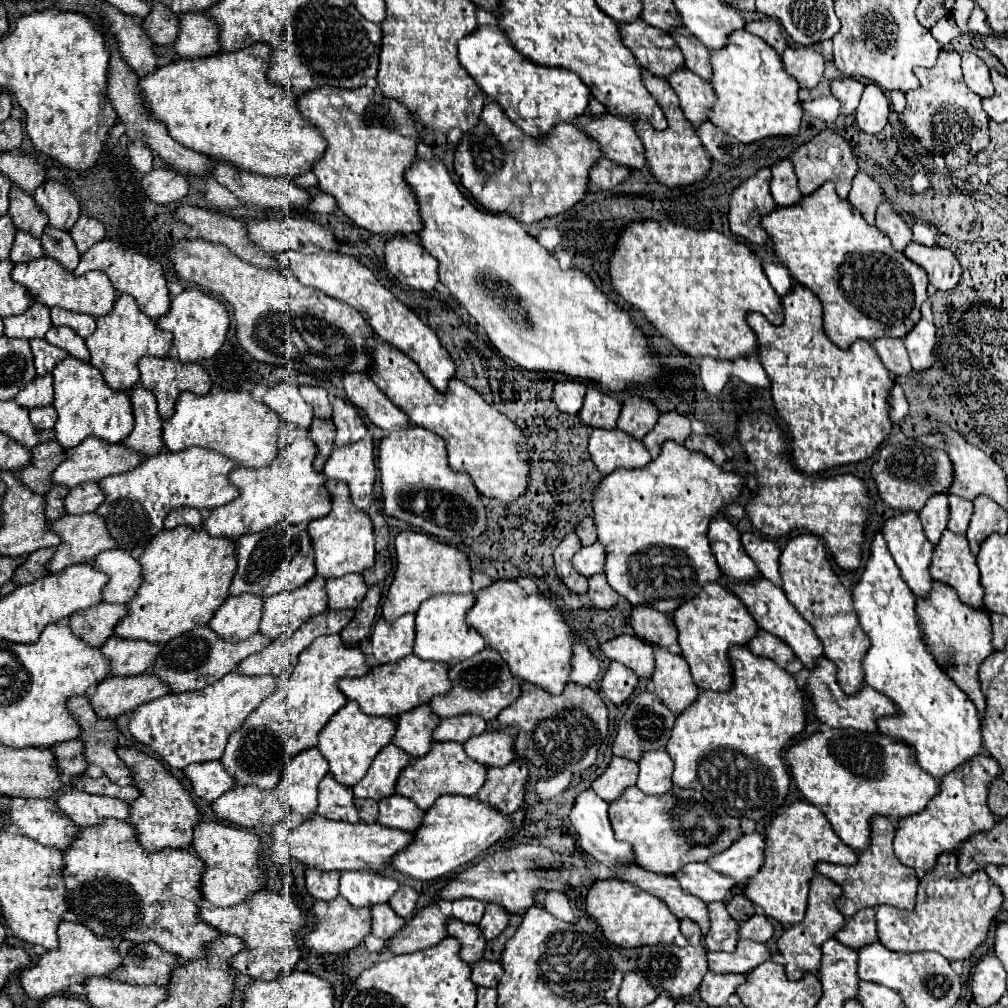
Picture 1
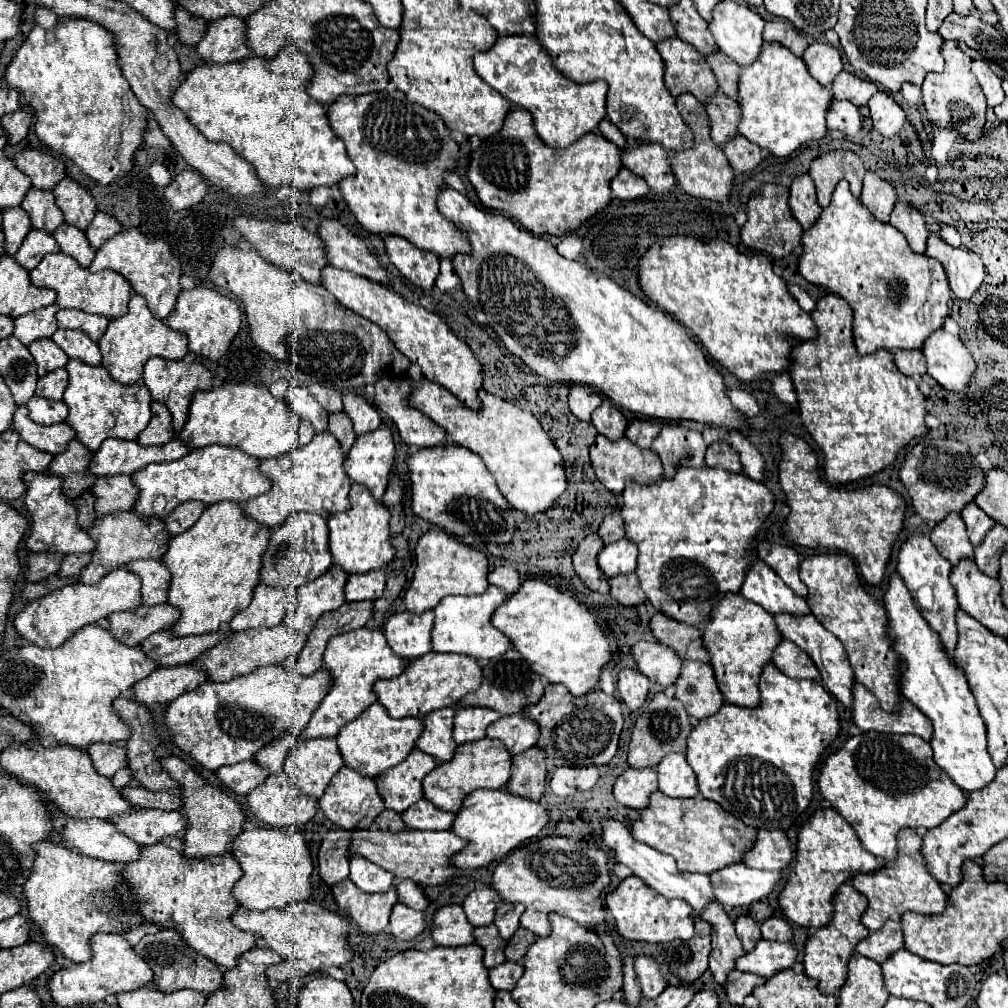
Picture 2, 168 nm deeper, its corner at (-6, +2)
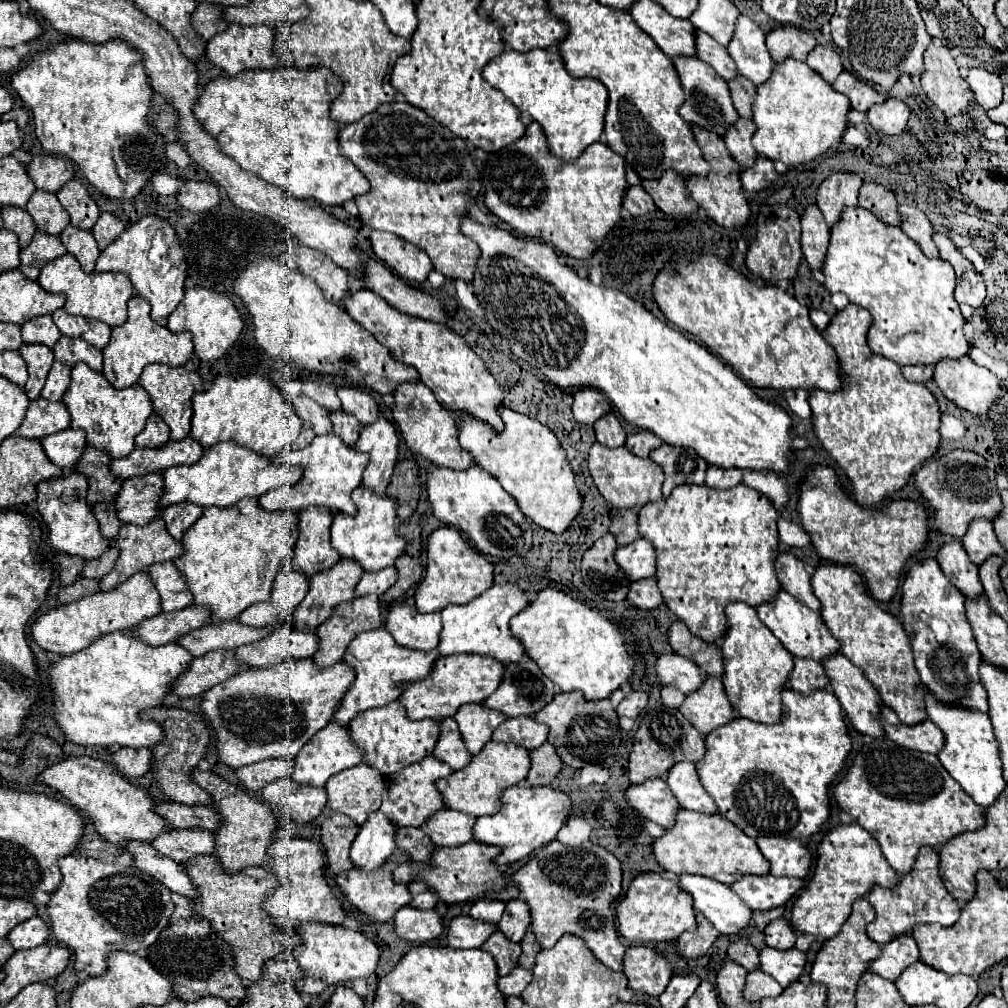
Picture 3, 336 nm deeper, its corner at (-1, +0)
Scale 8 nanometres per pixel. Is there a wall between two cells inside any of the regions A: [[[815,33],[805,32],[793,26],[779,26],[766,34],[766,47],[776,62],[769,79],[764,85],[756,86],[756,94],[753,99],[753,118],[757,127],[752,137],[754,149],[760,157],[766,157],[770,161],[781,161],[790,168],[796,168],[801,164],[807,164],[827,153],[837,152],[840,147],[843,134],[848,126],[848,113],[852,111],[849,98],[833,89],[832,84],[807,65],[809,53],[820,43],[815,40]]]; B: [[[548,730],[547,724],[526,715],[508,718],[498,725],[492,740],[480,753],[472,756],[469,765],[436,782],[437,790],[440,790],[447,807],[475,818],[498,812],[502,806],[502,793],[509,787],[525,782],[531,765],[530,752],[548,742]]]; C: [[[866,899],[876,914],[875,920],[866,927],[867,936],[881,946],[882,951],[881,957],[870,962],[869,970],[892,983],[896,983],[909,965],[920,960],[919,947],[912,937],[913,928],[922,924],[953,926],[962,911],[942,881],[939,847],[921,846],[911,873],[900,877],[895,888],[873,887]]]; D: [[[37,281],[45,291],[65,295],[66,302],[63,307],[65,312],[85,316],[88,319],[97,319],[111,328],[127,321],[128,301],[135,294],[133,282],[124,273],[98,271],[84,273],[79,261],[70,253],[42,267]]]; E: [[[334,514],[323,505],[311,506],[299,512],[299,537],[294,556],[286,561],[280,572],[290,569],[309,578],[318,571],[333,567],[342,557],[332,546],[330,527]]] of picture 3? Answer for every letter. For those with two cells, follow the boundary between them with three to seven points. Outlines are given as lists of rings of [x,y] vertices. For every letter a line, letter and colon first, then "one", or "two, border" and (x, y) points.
A: two, border (805, 62), (795, 58), (786, 58), (776, 64)
B: two, border (491, 740), (512, 742), (530, 751)
C: two, border (911, 932), (902, 932), (881, 946)
D: one
E: one

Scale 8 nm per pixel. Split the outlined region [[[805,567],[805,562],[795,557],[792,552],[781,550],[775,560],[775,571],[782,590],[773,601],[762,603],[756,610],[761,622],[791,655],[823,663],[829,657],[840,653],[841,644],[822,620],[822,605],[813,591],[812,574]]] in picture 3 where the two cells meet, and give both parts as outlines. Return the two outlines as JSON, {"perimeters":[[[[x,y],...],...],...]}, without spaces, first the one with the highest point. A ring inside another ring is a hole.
{"perimeters":[[[[781,550],[775,560],[775,571],[782,590],[790,593],[812,611],[820,612],[822,605],[813,591],[812,574],[805,567],[805,562],[786,550]]],[[[781,590],[773,601],[762,603],[756,610],[761,622],[770,629],[783,647],[794,657],[812,659],[818,663],[823,663],[829,657],[840,653],[840,641],[837,641],[837,638],[829,632],[820,612],[812,611],[787,591]]]]}

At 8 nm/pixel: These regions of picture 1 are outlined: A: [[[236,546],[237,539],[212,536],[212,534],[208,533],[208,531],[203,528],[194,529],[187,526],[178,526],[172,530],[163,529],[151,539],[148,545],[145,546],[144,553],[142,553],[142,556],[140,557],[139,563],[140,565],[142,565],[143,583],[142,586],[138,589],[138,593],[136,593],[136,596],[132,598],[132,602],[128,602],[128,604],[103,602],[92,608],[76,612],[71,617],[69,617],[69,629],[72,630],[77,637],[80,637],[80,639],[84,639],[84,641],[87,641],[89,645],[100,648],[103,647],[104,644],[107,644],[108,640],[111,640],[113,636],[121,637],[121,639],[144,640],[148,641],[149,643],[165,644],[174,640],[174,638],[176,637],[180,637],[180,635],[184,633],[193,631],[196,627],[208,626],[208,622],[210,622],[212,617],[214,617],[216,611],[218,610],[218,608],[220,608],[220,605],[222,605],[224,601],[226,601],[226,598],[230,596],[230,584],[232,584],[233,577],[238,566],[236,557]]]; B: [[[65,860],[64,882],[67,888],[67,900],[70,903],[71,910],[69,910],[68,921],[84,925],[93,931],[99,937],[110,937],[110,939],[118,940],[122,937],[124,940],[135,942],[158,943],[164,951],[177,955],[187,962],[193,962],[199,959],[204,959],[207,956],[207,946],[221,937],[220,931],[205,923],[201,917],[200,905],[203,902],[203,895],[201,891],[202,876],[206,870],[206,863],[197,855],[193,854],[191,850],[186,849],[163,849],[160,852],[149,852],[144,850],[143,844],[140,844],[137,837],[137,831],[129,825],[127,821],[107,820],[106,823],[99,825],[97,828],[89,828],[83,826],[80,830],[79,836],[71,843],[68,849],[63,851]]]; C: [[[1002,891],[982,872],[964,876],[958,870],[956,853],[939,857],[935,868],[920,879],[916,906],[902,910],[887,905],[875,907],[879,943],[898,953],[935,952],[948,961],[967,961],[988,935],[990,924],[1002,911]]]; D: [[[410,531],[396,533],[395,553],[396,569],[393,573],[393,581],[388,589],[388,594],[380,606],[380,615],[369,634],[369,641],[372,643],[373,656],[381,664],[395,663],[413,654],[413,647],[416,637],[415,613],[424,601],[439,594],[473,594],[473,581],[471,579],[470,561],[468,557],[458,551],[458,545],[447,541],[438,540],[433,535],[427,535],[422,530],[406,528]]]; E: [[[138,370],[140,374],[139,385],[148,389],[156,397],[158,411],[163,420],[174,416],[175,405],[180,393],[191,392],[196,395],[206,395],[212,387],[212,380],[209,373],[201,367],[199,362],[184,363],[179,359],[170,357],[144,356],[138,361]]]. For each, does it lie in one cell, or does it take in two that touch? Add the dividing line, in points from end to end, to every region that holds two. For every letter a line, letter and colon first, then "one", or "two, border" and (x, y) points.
A: two, border (127, 604), (127, 615), (115, 627), (115, 635)
B: one
C: one
D: two, border (414, 614), (406, 613), (391, 621), (379, 617)
E: one

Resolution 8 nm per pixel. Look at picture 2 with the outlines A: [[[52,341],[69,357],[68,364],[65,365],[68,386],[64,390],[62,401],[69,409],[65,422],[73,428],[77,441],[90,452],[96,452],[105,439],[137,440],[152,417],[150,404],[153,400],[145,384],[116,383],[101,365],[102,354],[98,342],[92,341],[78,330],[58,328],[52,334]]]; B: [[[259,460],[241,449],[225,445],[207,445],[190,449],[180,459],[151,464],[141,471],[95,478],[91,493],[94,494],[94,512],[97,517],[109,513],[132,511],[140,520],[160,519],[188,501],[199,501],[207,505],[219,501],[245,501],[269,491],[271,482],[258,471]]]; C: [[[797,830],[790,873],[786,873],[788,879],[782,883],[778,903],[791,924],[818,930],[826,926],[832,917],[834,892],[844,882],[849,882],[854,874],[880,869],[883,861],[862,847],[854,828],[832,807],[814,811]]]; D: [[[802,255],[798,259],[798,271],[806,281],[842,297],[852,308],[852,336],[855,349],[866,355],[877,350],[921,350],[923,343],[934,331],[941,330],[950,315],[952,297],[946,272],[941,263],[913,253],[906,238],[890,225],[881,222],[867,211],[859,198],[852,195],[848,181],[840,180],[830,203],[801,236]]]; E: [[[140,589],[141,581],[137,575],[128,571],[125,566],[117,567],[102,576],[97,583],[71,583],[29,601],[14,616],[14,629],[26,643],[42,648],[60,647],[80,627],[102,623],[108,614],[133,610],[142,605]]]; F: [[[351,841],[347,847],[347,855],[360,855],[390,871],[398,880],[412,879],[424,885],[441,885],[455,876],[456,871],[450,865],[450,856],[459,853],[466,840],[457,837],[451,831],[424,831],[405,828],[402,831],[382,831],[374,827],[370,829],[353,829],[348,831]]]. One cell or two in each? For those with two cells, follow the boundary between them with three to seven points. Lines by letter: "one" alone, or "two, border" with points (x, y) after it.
A: two, border (69, 359), (77, 358), (89, 364), (100, 364)
B: two, border (131, 474), (131, 482), (136, 487), (136, 497), (131, 510)
C: one
D: one
E: one
F: one

